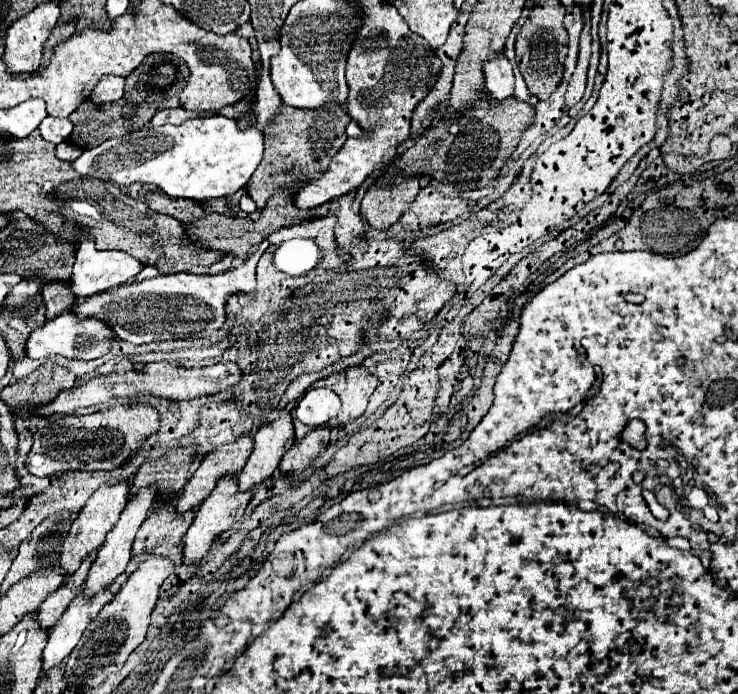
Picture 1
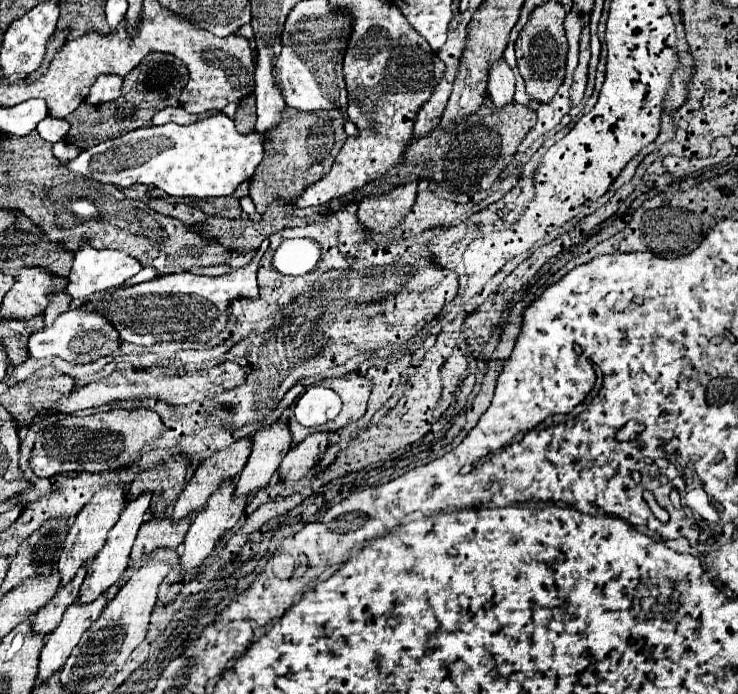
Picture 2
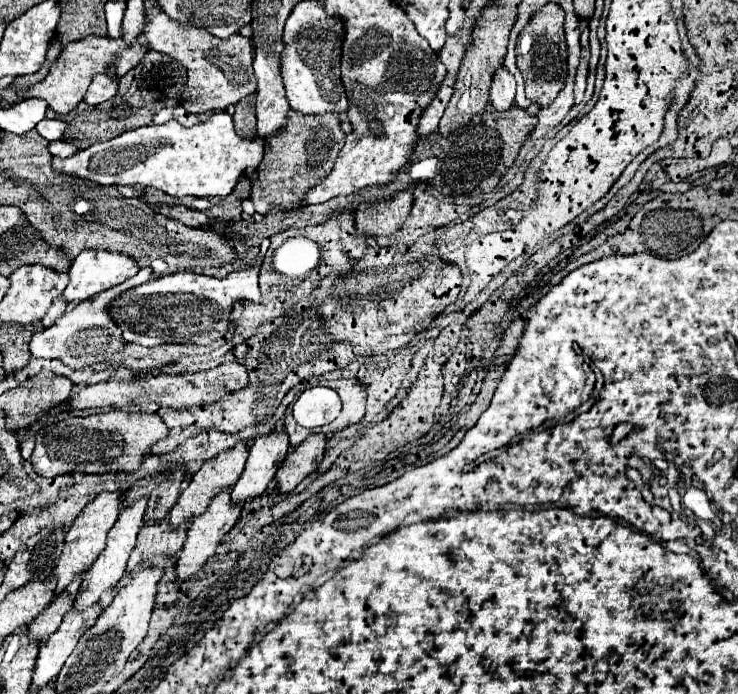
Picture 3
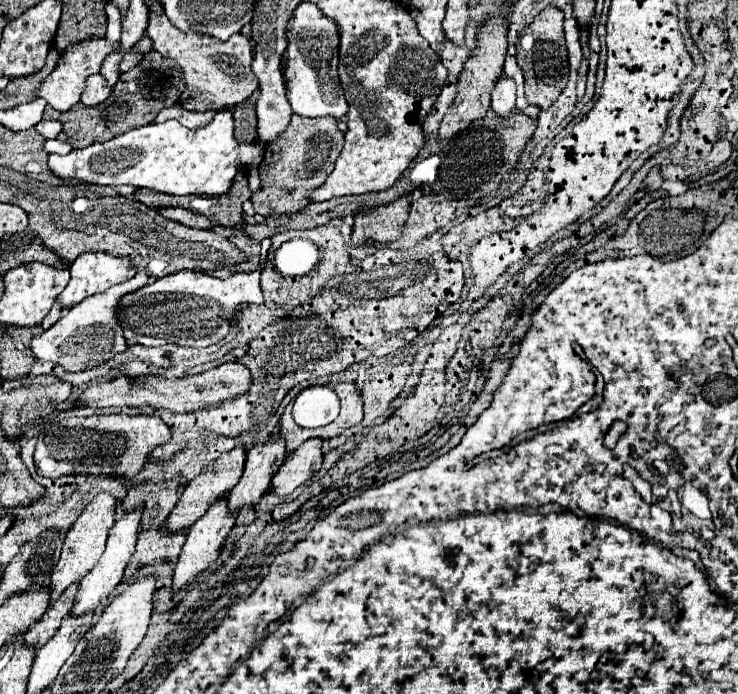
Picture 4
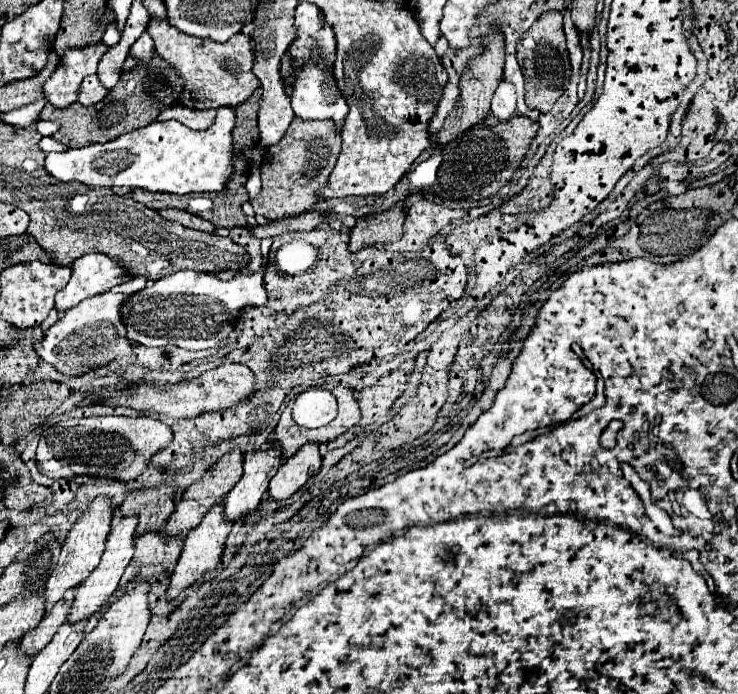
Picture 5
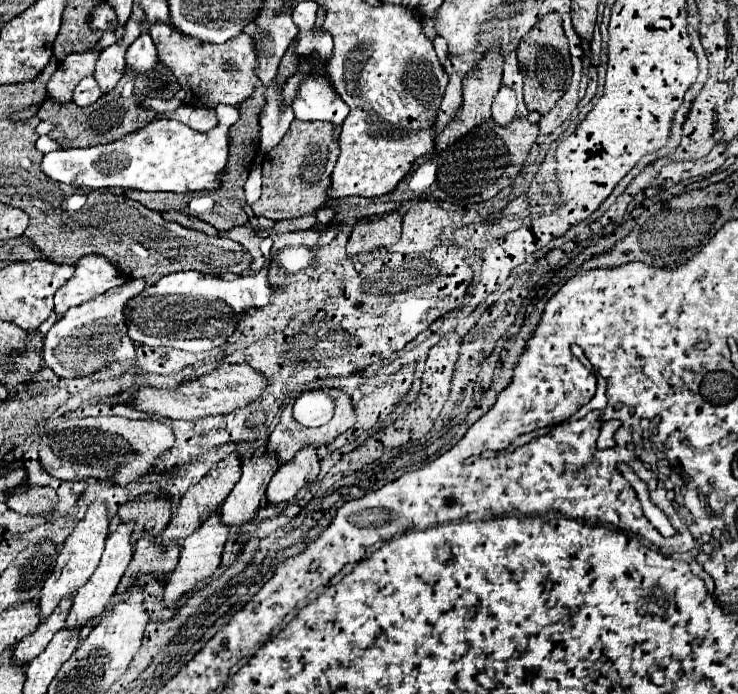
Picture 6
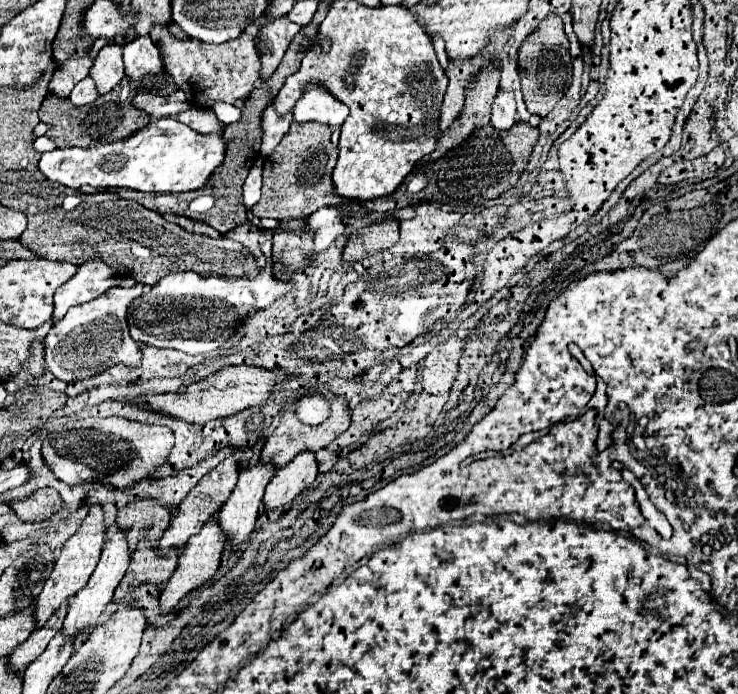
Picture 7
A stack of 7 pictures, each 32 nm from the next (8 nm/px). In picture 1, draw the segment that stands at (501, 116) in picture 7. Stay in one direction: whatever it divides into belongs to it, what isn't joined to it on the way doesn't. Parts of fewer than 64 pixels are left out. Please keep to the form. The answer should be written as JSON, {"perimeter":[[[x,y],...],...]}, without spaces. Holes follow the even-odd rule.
{"perimeter":[[[498,52],[484,62],[484,84],[496,100],[506,100],[510,94],[514,94],[512,64],[504,52]]]}

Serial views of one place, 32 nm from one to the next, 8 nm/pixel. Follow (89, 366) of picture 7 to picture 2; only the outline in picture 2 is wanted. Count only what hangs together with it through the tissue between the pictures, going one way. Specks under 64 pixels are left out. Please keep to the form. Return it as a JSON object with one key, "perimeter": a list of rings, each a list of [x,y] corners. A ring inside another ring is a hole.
{"perimeter":[[[146,266],[146,268],[142,268],[142,270],[132,278],[132,280],[126,280],[126,282],[124,282],[124,286],[132,286],[132,284],[138,284],[138,282],[144,282],[144,280],[152,280],[154,276],[158,276],[156,268]],[[70,308],[68,312],[60,314],[50,326],[44,326],[42,330],[34,332],[28,340],[28,356],[30,358],[48,358],[48,356],[60,356],[68,362],[92,362],[102,356],[112,354],[120,344],[118,332],[104,320],[104,316],[82,310],[82,308]]]}

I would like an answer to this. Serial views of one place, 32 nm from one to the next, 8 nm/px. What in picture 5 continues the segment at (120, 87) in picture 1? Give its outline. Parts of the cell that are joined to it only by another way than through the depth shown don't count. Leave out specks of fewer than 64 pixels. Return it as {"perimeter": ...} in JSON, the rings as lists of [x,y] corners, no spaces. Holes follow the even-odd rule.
{"perimeter":[[[88,76],[84,78],[82,82],[82,88],[80,88],[80,94],[78,94],[78,102],[84,102],[86,106],[88,104],[96,104],[102,100],[102,96],[106,96],[110,90],[102,86],[102,82],[98,80],[98,76]]]}

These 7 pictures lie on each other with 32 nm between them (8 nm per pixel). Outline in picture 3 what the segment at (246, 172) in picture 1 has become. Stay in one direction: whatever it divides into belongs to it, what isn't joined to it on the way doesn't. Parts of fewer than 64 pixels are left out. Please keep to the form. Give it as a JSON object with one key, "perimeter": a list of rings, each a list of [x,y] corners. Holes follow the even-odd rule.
{"perimeter":[[[212,114],[202,124],[192,128],[180,126],[176,122],[166,122],[162,126],[142,126],[112,140],[94,144],[70,158],[54,158],[52,166],[64,174],[74,174],[98,184],[110,186],[150,186],[158,188],[170,196],[228,196],[242,176],[250,176],[264,154],[264,142],[252,146],[252,138],[240,138],[234,130],[230,114]]]}

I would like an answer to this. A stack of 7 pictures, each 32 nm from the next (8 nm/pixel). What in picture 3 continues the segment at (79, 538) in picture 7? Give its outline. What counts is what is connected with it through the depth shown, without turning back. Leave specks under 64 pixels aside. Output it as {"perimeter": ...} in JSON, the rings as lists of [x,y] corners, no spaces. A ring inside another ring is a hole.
{"perimeter":[[[100,492],[78,514],[78,518],[74,520],[74,526],[66,534],[64,550],[62,550],[60,560],[58,560],[58,566],[56,566],[56,582],[58,582],[56,594],[60,594],[74,580],[74,576],[78,572],[88,570],[92,566],[92,562],[96,560],[96,556],[100,556],[100,552],[106,546],[106,534],[114,526],[114,522],[118,520],[120,506],[122,506],[122,494],[120,492]]]}

